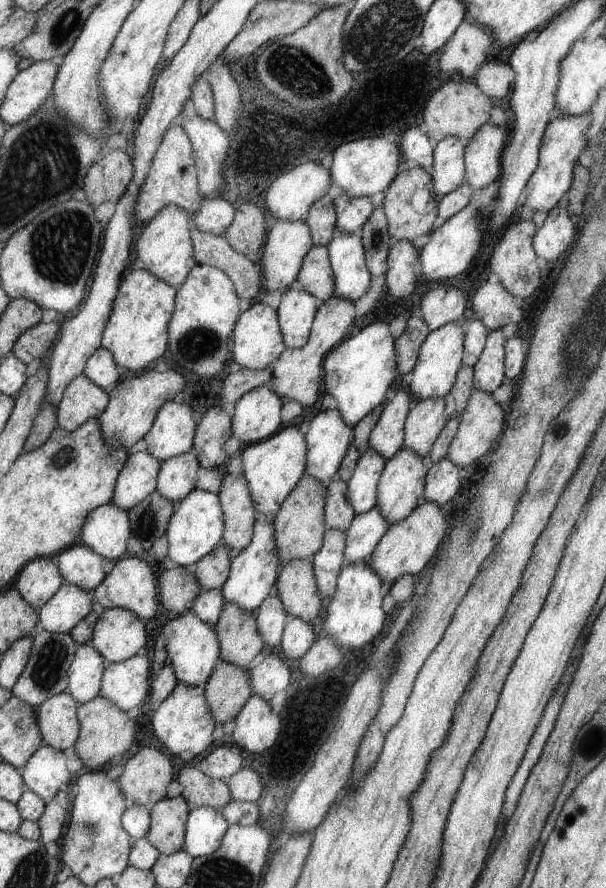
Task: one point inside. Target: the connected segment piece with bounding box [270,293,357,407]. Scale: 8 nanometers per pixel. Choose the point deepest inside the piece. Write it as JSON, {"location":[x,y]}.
{"location":[297,374]}

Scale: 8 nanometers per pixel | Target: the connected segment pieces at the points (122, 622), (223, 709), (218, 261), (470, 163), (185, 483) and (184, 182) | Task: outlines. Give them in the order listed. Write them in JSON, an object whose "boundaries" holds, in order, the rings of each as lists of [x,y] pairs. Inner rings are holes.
{"boundaries":[[[[111,608],[101,609],[90,644],[109,664],[132,658],[142,646],[146,646],[146,642],[146,628],[137,614],[126,609]]],[[[220,660],[205,684],[205,697],[218,724],[235,719],[253,694],[249,670]]],[[[192,226],[193,254],[196,262],[225,271],[241,297],[242,312],[263,287],[262,271],[257,261],[238,252],[222,235],[205,233]]],[[[482,125],[466,149],[466,170],[474,189],[487,187],[500,176],[500,156],[508,145],[508,129],[503,126]]],[[[193,451],[169,458],[161,463],[157,490],[174,504],[181,501],[196,486],[200,460]]],[[[180,123],[172,126],[165,133],[161,148],[154,155],[153,165],[146,175],[138,200],[134,205],[136,219],[152,221],[166,205],[180,206],[191,216],[199,211],[203,198],[200,198],[201,192],[198,192],[200,184],[196,184],[195,156],[192,139],[186,134],[185,127]]]]}

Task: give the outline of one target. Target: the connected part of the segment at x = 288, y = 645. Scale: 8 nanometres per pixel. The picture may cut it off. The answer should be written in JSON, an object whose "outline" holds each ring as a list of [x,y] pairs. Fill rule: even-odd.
{"outline":[[[290,617],[283,628],[280,641],[282,652],[288,658],[302,658],[315,641],[312,623],[298,617]]]}

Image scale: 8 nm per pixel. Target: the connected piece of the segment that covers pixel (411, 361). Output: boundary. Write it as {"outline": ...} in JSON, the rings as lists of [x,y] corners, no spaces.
{"outline":[[[414,316],[409,318],[405,331],[395,340],[398,374],[406,375],[415,367],[420,347],[430,331],[424,319]]]}

